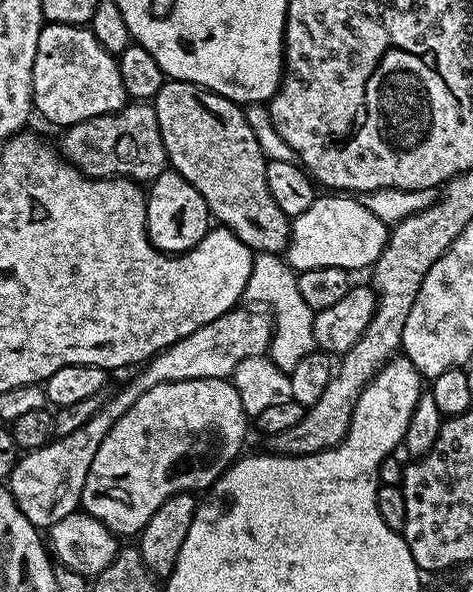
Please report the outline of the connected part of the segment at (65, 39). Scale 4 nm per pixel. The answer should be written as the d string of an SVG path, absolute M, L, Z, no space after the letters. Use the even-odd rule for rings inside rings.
M47 22L41 36L37 40L37 57L33 59L33 110L47 122L58 128L66 128L81 120L89 120L93 116L112 114L126 106L129 99L125 92L125 84L121 84L121 72L116 55L105 52L101 44L97 44L97 36L86 25L70 26Z

